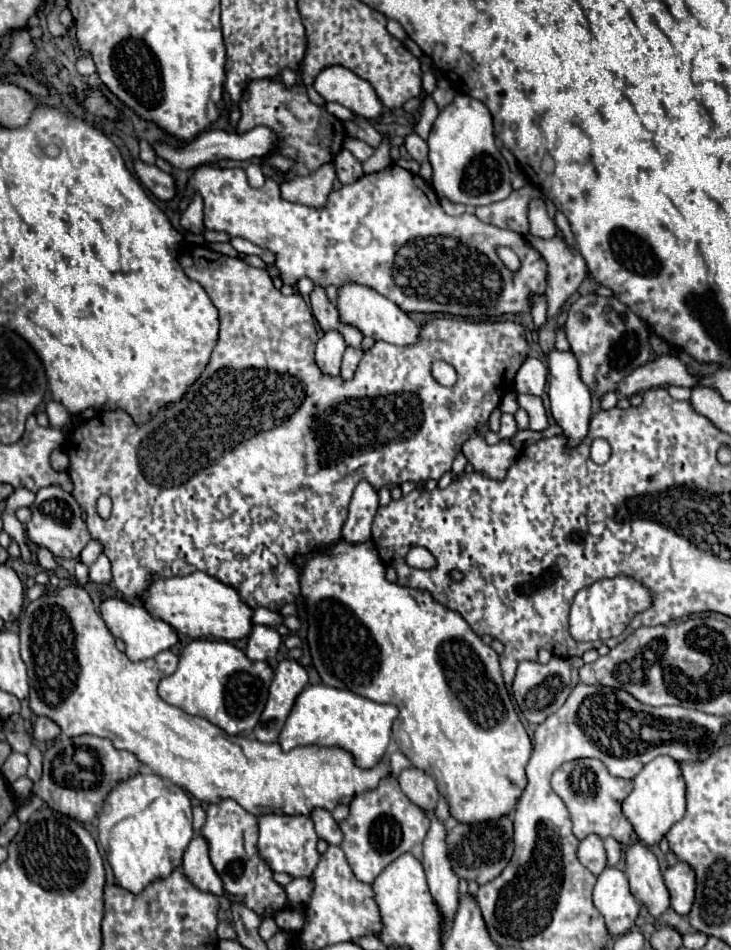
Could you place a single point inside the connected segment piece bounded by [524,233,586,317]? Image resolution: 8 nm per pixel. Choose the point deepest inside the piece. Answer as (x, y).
(566, 268)

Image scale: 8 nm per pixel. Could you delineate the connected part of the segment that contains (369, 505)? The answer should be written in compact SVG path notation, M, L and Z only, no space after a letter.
M362 479L352 495L350 501L350 515L342 527L342 537L350 543L364 543L370 539L372 519L378 511L378 491Z

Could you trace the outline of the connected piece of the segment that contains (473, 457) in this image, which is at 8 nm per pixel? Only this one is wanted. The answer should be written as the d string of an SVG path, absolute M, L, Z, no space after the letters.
M476 431L472 439L466 439L462 453L478 473L484 473L490 479L502 481L508 473L508 467L516 461L518 449L508 439L500 439L496 445L488 445L484 435Z

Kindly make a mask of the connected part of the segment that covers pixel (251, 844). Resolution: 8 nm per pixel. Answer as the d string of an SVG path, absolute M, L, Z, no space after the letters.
M224 799L220 803L212 803L206 809L206 825L202 827L202 835L210 845L210 861L218 875L224 881L224 889L232 897L242 897L244 903L264 917L266 907L282 909L286 907L284 889L272 881L272 869L260 859L256 849L258 821L246 809L242 809L234 799Z

